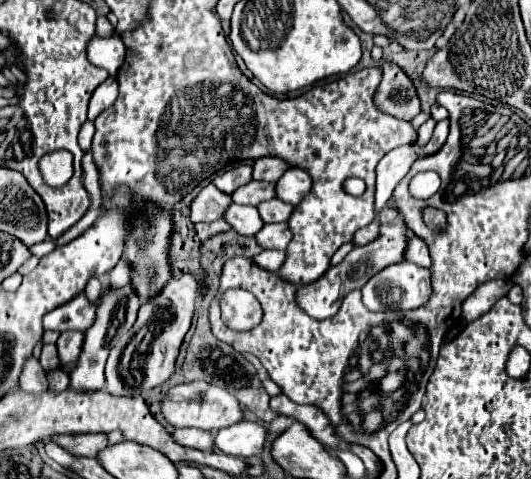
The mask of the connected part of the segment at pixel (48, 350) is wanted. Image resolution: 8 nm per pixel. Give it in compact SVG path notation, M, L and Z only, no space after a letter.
M45 344L43 346L43 352L39 356L41 360L41 366L45 372L51 372L51 370L57 370L59 368L59 356L57 356L57 346L55 344Z

